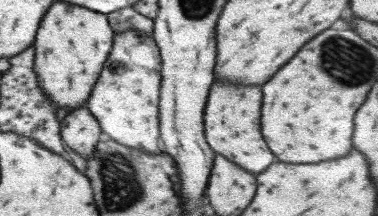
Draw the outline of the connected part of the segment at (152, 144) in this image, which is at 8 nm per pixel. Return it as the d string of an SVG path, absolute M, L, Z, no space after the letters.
M128 29L113 35L107 59L84 103L94 116L104 137L122 147L157 154L160 150L158 100L161 59L159 49L149 34Z

